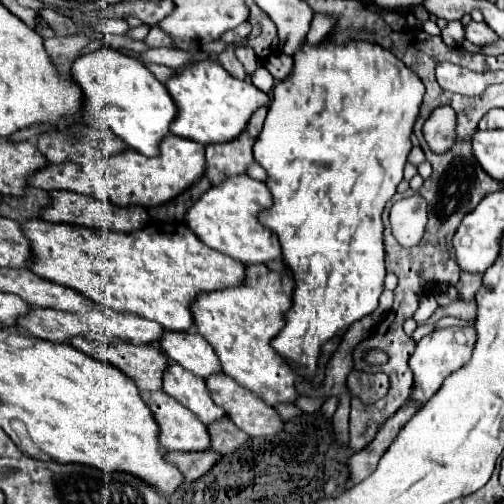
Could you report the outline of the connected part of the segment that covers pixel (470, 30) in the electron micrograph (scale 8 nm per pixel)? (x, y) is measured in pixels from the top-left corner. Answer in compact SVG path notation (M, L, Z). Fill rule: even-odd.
M470 21L466 27L466 39L472 41L474 45L488 45L492 41L498 39L498 35L486 25L486 23L476 23L476 21Z

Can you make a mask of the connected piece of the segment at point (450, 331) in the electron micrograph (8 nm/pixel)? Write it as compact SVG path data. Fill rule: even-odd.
M474 327L434 329L430 335L420 339L414 355L410 357L410 369L414 371L414 391L410 399L426 403L440 389L444 377L460 369L470 359L472 347L474 347Z

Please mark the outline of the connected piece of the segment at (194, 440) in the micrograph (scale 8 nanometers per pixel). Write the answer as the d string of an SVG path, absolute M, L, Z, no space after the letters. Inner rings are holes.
M140 391L158 423L158 441L162 451L204 451L208 449L208 431L200 419L182 407L164 391Z

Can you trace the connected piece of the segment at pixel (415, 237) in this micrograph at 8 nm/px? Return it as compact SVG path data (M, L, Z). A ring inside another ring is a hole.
M418 193L396 201L390 209L392 233L404 247L414 247L422 239L427 219L428 203Z

